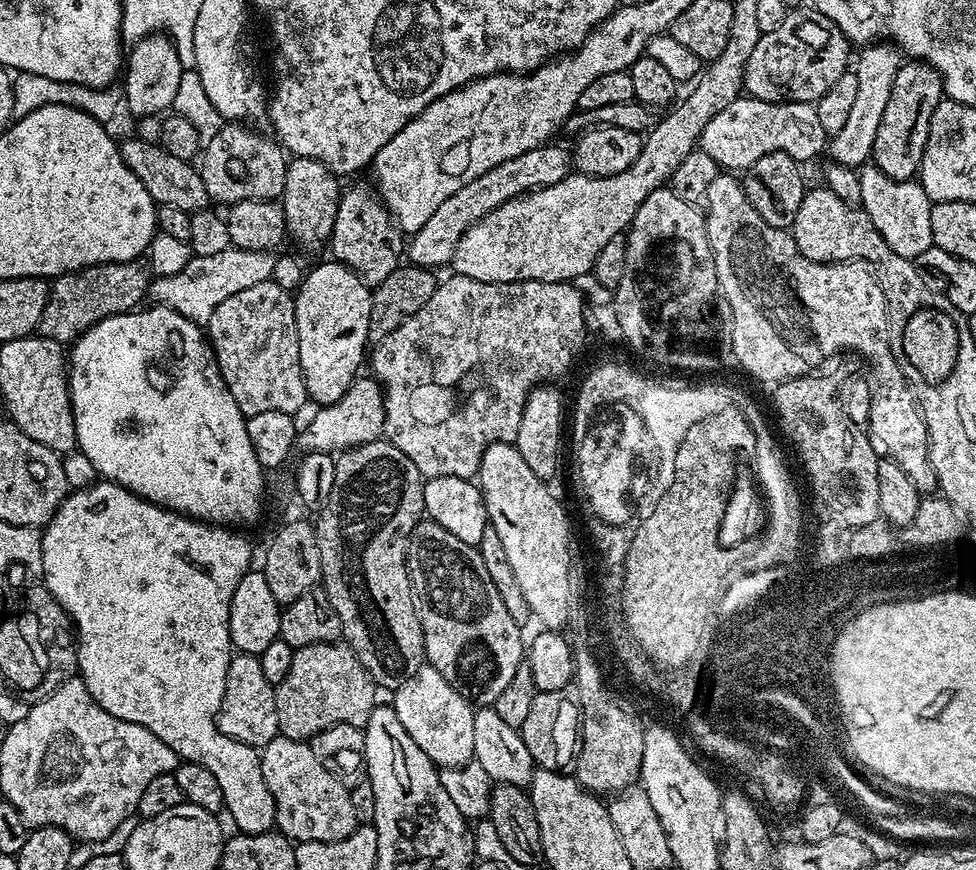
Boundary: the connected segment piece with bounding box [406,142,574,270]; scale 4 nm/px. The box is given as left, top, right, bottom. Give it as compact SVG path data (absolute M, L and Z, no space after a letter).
M549 142L534 150L526 150L526 154L518 154L518 158L510 158L494 170L486 170L474 182L466 182L458 194L450 194L434 214L430 214L426 226L411 233L406 244L406 256L417 268L440 270L440 267L451 265L452 255L466 230L474 226L498 206L515 196L523 196L526 192L535 192L537 188L549 188L554 182L562 182L570 174L574 160L564 148L559 148L556 142Z

